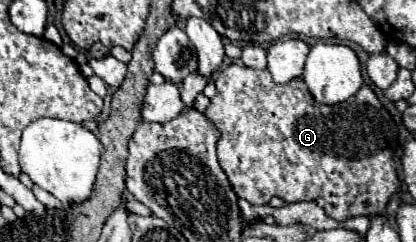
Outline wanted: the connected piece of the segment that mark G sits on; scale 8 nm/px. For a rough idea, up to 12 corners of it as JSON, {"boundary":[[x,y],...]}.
{"boundary":[[230,64],[206,116],[250,204],[382,214],[398,126]]}

